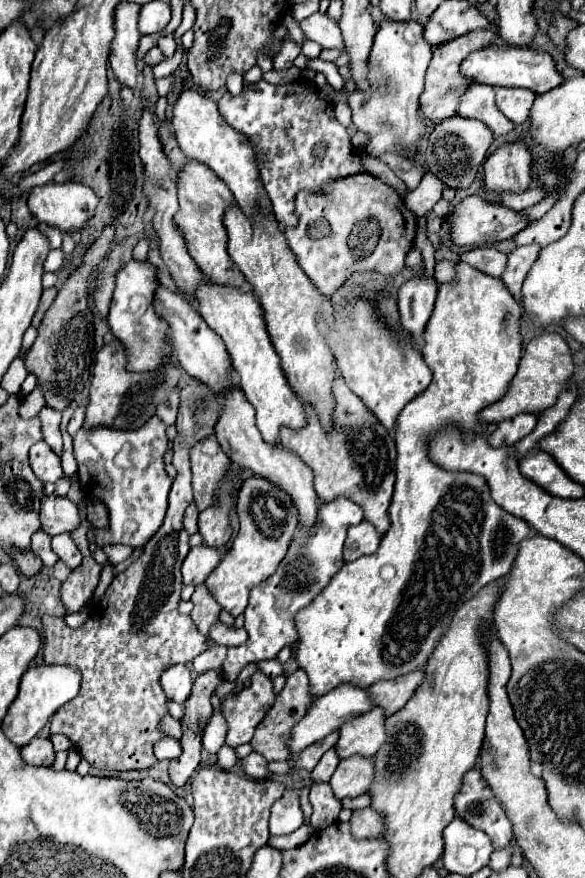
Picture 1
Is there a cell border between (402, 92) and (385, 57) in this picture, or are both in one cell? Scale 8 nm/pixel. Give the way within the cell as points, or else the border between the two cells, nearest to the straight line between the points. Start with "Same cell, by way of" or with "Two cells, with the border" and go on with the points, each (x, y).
Same cell, by way of (400, 72)

